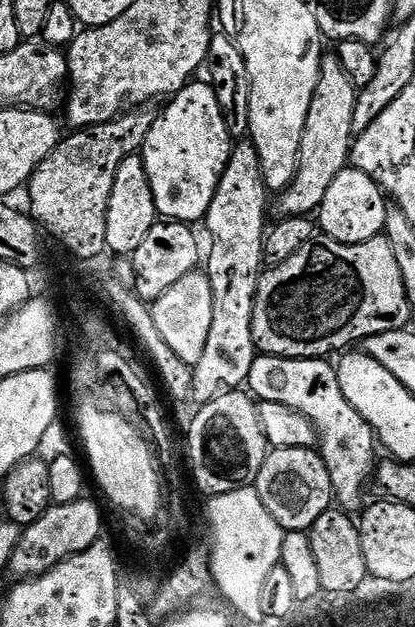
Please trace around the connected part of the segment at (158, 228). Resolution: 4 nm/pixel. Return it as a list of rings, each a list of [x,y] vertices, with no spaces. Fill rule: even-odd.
[[[159,220],[147,232],[143,244],[131,255],[134,266],[134,284],[132,289],[146,304],[157,301],[163,292],[167,292],[173,284],[179,284],[188,274],[194,273],[203,262],[203,246],[197,243],[197,234],[192,225],[184,222]]]

